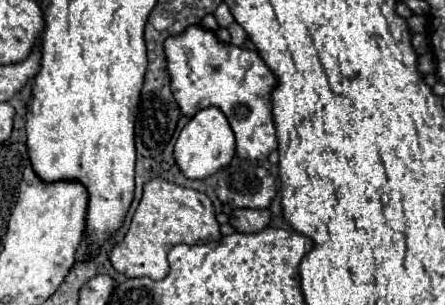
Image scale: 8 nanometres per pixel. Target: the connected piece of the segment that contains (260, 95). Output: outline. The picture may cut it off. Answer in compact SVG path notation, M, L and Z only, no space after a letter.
M190 25L180 35L172 35L164 41L164 53L172 95L186 117L194 117L198 109L218 107L234 129L236 155L240 159L264 161L278 149L270 101L276 77L258 51L222 43L214 31L202 25Z

